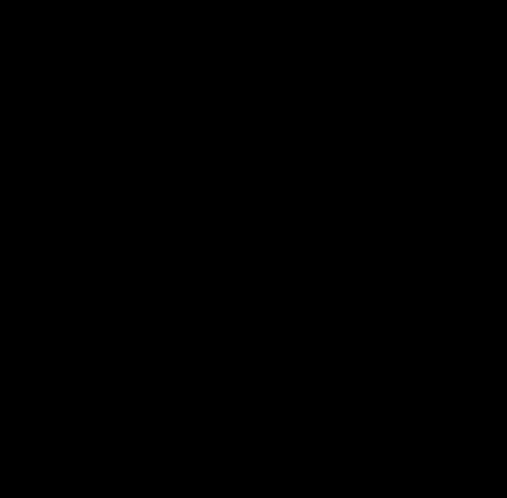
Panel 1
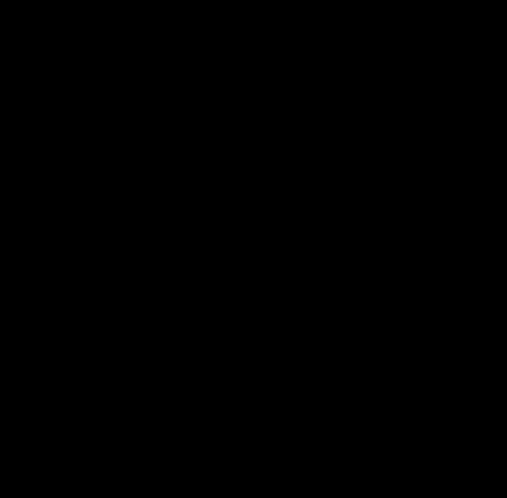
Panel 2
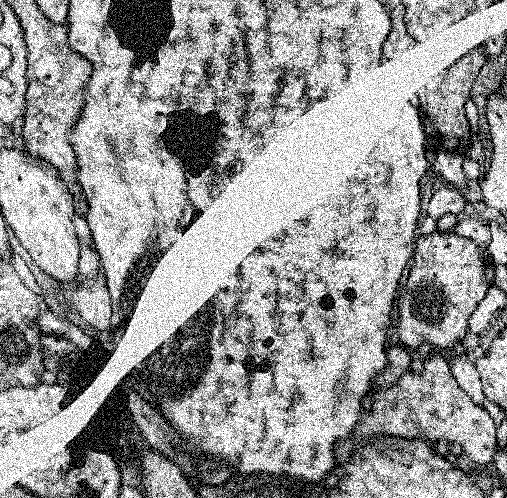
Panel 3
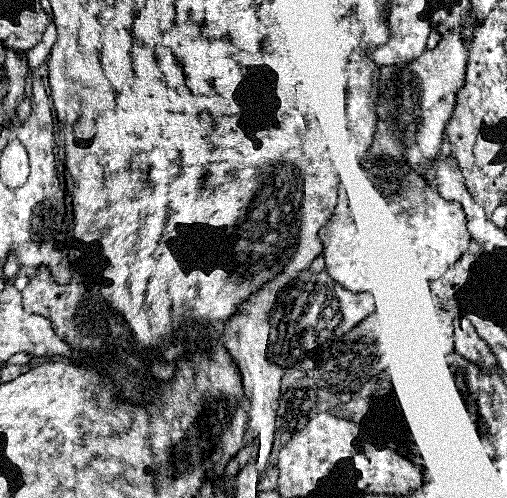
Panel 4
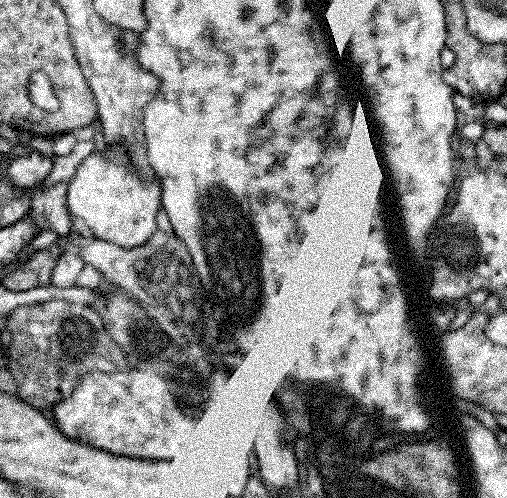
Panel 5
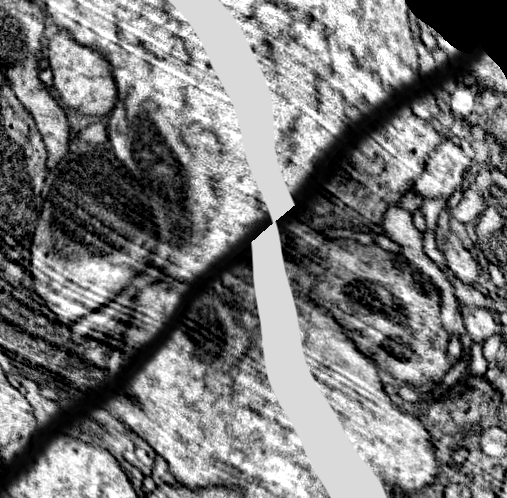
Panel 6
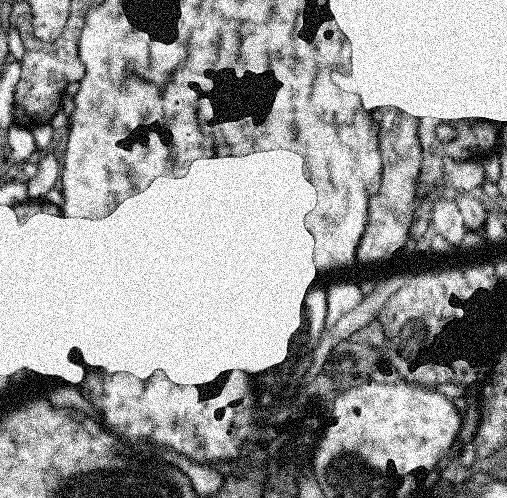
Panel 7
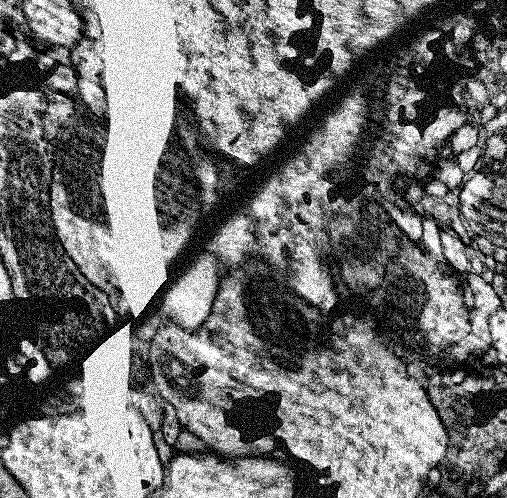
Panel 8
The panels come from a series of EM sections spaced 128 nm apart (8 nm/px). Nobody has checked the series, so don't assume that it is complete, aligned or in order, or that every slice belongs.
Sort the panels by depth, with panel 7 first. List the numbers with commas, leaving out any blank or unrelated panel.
7, 3, 5, 4, 8, 6

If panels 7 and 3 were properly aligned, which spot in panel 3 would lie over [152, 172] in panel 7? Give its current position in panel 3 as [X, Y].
[343, 189]

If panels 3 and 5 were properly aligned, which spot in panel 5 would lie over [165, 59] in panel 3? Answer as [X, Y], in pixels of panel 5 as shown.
[250, 67]

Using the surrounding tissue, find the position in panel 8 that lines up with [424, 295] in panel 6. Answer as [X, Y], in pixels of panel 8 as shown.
[451, 283]

